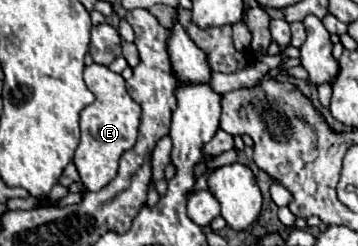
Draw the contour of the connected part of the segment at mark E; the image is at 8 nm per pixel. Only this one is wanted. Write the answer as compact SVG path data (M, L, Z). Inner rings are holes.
M87 66L85 84L95 94L95 102L81 112L81 142L75 150L73 162L85 188L89 192L97 192L117 176L121 154L135 146L141 122L141 106L127 94L123 76L111 72L107 66Z

